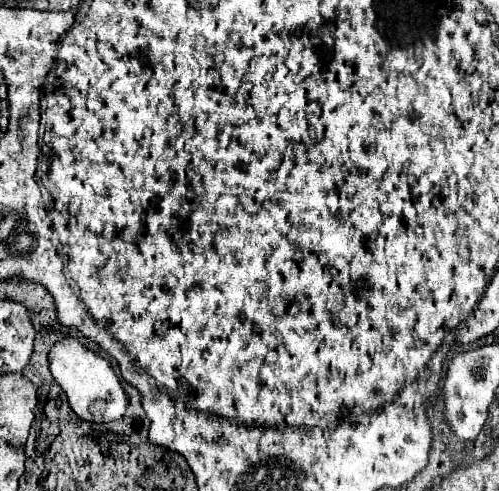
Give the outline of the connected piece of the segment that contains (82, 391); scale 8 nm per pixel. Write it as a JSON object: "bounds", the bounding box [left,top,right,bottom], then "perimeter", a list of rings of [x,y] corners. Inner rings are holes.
{"bounds":[49,338,129,422],"perimeter":[[[67,338],[67,340],[57,342],[53,346],[53,350],[49,352],[49,368],[51,368],[55,382],[65,392],[69,406],[81,420],[115,422],[125,416],[129,398],[127,398],[119,378],[115,376],[111,364],[97,352],[83,346],[79,340]]]}

